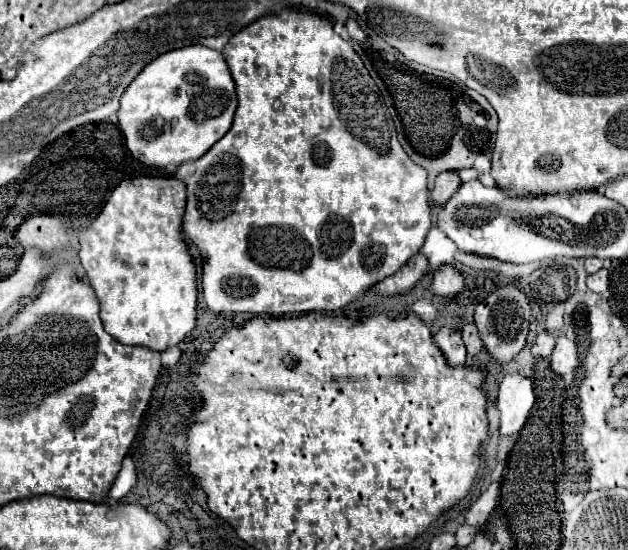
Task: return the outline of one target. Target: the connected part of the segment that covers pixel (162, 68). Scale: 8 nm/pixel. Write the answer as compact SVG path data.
M190 45L148 63L120 99L118 121L130 153L152 167L200 159L232 127L238 107L236 85L222 53Z

